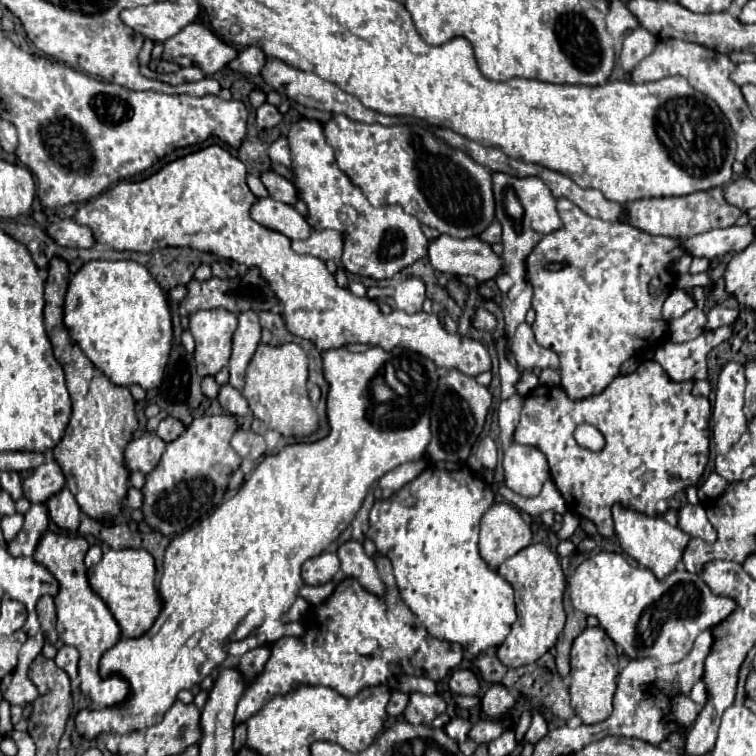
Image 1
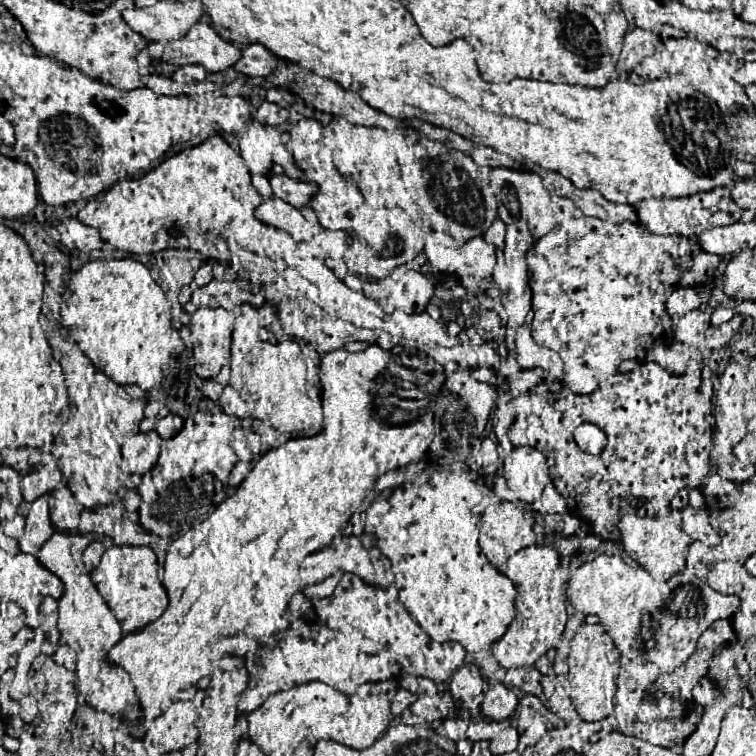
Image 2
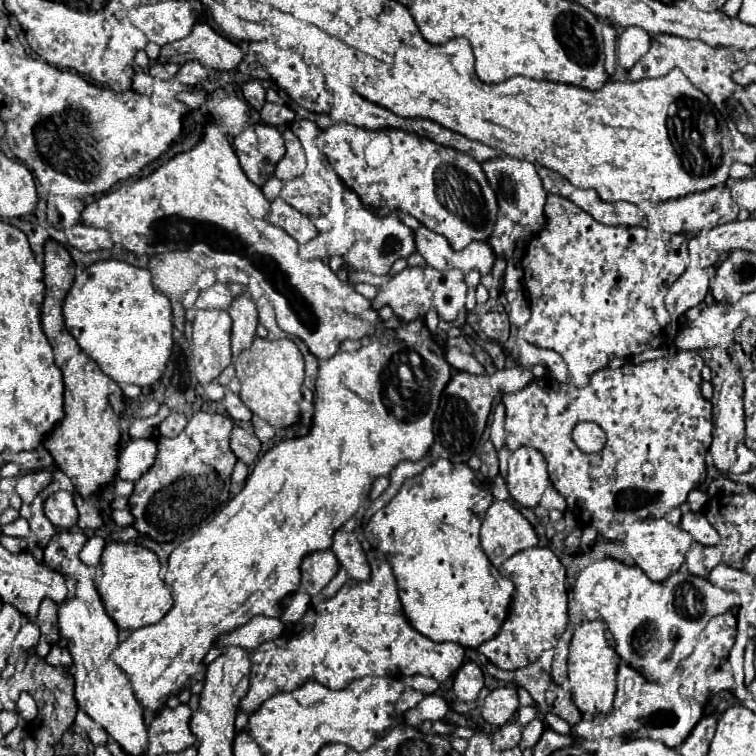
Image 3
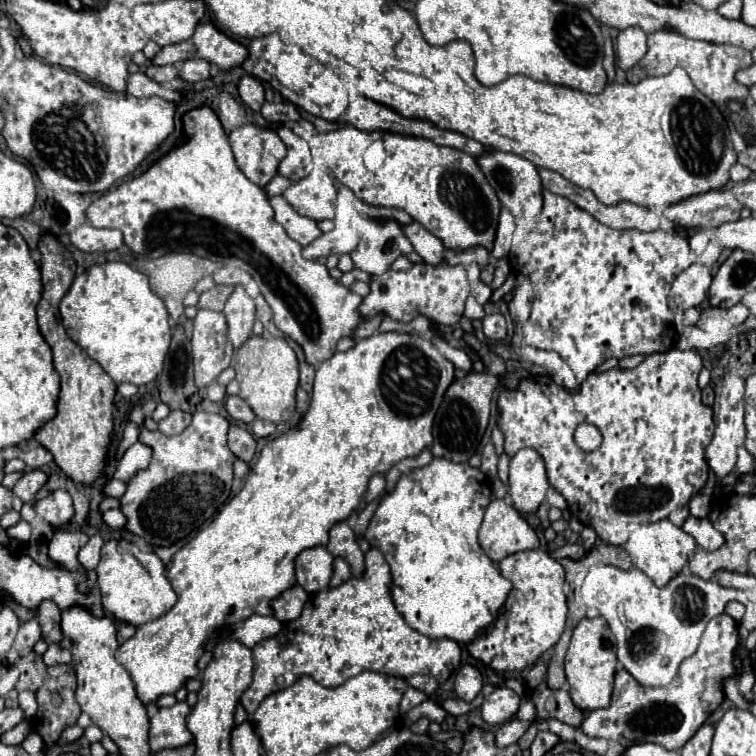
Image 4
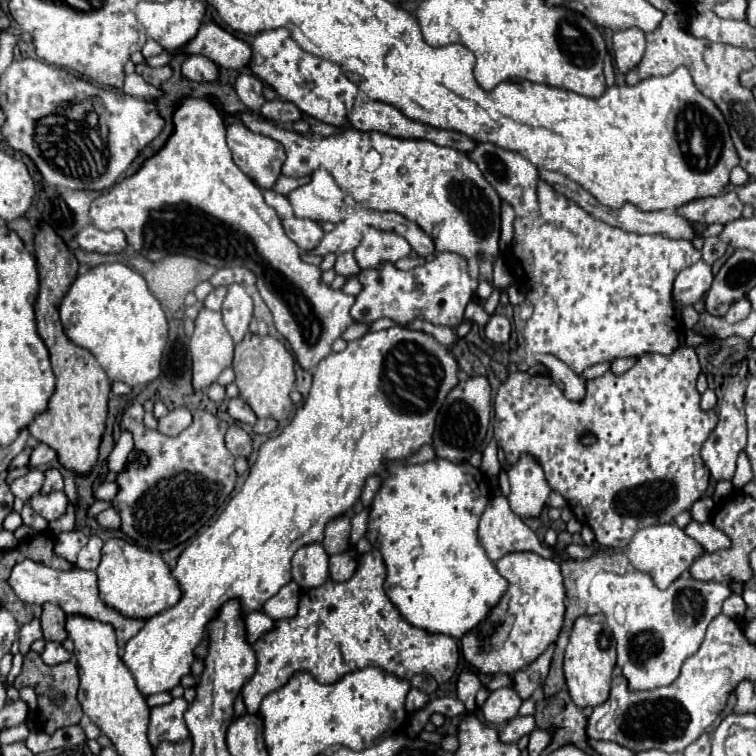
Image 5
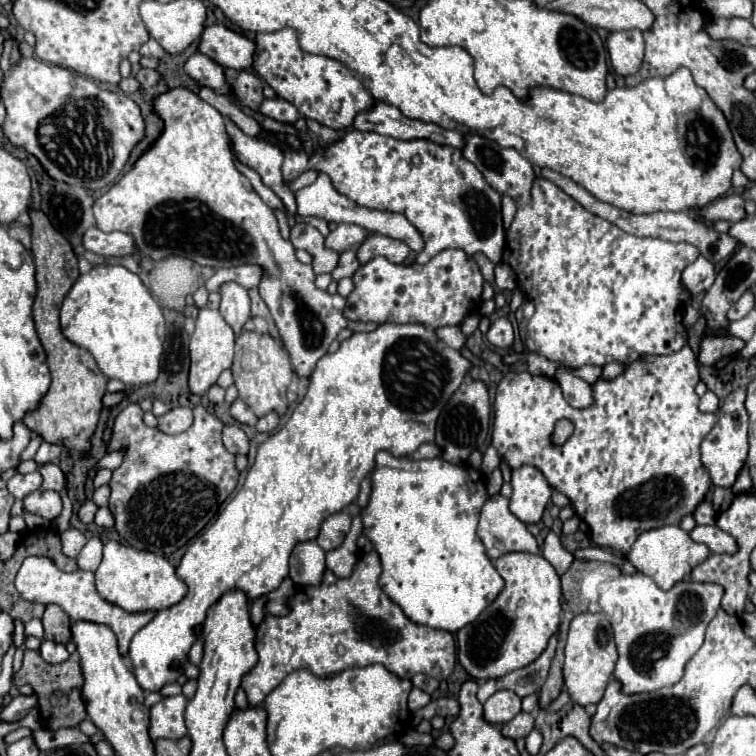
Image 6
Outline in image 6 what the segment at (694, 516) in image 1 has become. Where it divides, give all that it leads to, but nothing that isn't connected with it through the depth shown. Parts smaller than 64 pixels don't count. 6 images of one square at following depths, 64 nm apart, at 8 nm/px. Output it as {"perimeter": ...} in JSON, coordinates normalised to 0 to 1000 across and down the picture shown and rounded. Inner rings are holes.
{"perimeter":[[[921,696],[913,709],[921,717],[929,717],[939,725],[939,730],[955,730],[955,733],[971,733],[976,728],[974,714],[963,706],[955,704],[950,696]]]}

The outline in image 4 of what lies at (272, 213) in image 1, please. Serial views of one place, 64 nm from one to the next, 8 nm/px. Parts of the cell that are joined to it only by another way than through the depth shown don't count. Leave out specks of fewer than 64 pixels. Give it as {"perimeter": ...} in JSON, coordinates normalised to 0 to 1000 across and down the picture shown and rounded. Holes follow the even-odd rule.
{"perimeter":[[[360,259],[357,262],[357,272],[365,280],[365,294],[370,294],[378,304],[378,310],[392,317],[397,325],[407,325],[410,320],[415,320],[426,307],[421,302],[421,296],[413,288],[397,286],[381,267],[376,259]]]}

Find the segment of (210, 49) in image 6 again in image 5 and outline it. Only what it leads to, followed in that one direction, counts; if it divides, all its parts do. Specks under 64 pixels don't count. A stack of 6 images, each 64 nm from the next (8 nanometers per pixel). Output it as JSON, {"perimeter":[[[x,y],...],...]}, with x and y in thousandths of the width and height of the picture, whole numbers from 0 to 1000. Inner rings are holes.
{"perimeter":[[[267,32],[265,42],[257,53],[243,63],[246,71],[267,71],[286,82],[294,90],[320,93],[328,87],[328,77],[333,74],[333,63],[328,56],[312,50],[310,45],[299,42],[288,32]]]}

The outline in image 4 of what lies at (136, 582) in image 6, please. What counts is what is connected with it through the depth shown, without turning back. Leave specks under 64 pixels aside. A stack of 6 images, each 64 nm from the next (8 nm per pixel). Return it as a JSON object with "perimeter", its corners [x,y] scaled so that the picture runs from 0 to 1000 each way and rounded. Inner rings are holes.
{"perimeter":[[[143,714],[135,722],[135,741],[127,757],[135,786],[135,802],[159,823],[185,828],[214,815],[233,799],[233,783],[222,770],[214,741],[201,730],[188,730],[169,714]]]}

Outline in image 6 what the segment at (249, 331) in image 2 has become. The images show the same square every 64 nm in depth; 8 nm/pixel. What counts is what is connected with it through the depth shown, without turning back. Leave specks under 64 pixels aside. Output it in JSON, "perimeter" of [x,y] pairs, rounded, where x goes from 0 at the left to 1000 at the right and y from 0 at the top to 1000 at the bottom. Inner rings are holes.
{"perimeter":[[[299,373],[288,384],[291,389],[291,415],[307,431],[312,442],[320,439],[320,429],[331,421],[331,394],[323,378],[312,373]]]}

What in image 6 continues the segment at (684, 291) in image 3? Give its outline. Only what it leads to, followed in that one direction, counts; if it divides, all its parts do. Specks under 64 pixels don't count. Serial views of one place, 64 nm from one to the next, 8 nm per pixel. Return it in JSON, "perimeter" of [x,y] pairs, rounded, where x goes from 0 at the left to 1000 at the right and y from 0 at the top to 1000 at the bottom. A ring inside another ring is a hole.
{"perimeter":[[[923,339],[905,360],[902,360],[902,376],[913,384],[915,392],[934,386],[942,378],[947,368],[947,357],[944,349],[939,344],[934,344],[931,339]]]}

